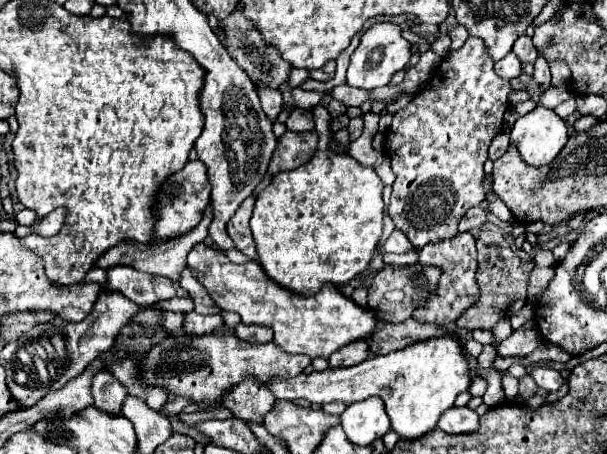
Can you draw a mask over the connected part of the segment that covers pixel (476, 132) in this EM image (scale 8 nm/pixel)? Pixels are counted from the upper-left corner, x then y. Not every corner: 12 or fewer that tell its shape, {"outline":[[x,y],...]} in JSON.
{"outline":[[481,38],[393,114],[387,212],[415,248],[485,200],[513,92]]}

